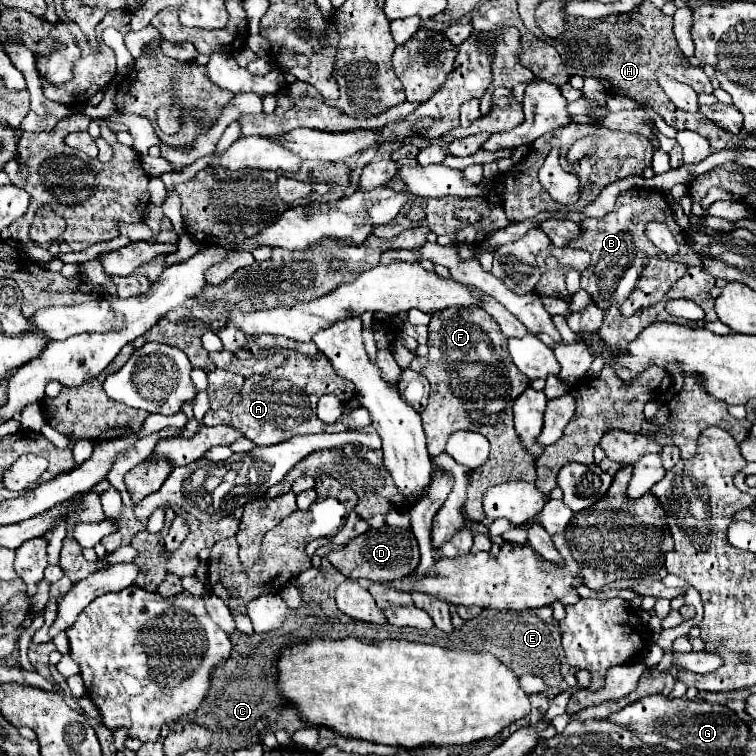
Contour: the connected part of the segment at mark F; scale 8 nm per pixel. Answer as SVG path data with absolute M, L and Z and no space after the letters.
M478 307L446 309L434 313L428 325L428 357L416 357L412 369L430 381L428 407L422 413L424 433L428 439L428 451L436 457L446 445L452 431L478 431L490 441L488 461L472 473L468 485L466 513L484 521L482 497L484 493L506 481L534 481L534 457L526 453L518 441L512 421L512 401L530 387L530 379L524 377L510 359L508 343L492 317Z

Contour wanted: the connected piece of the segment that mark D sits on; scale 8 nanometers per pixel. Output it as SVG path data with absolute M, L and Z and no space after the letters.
M384 525L380 529L368 529L356 539L348 541L342 549L330 551L326 559L348 579L370 579L378 583L392 583L408 577L420 563L416 537L410 529Z

